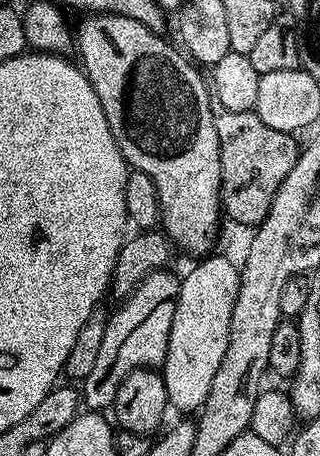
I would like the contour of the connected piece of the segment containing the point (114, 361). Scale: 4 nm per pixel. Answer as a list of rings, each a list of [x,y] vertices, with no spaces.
[[[162,267],[148,273],[106,320],[99,355],[91,372],[79,385],[86,410],[108,410],[115,399],[115,391],[119,391],[119,383],[123,383],[123,379],[127,379],[131,371],[164,366],[171,335],[171,319],[175,319],[175,307],[181,290],[181,277],[168,273],[169,271]]]

